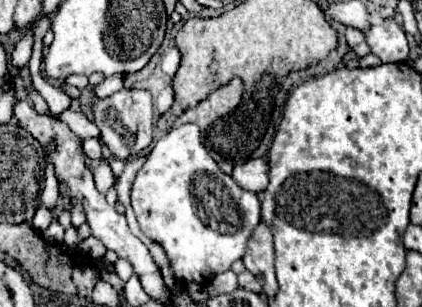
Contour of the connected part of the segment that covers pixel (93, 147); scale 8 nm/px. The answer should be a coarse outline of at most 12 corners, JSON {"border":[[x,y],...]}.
{"border":[[84,139],[82,151],[90,159],[100,159],[100,143]]}

